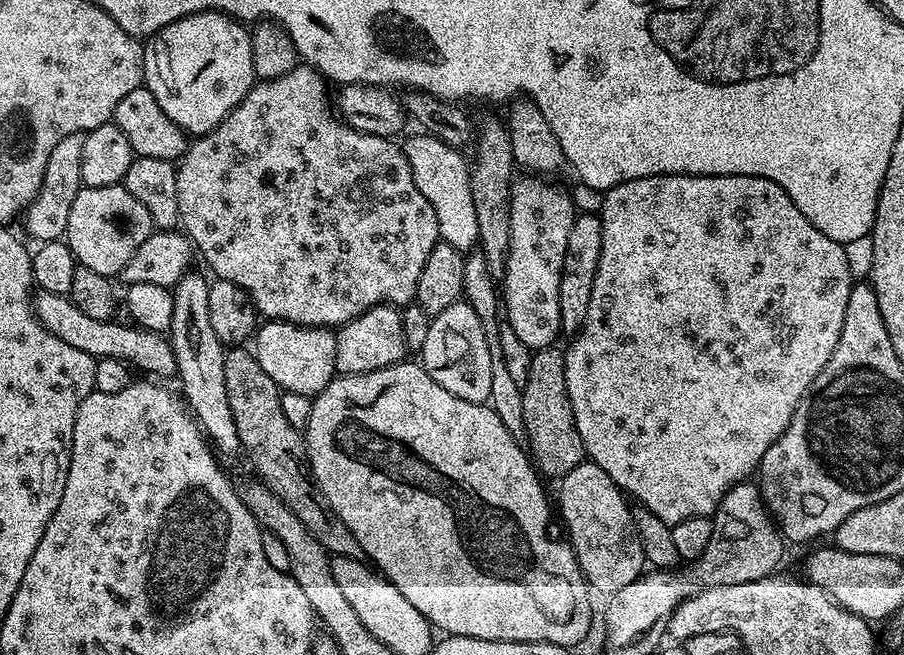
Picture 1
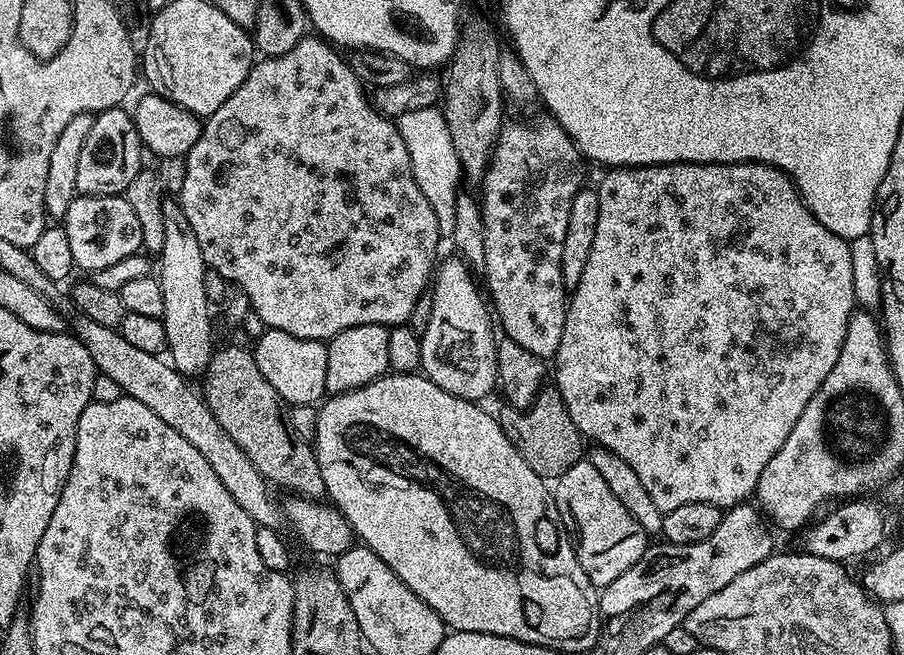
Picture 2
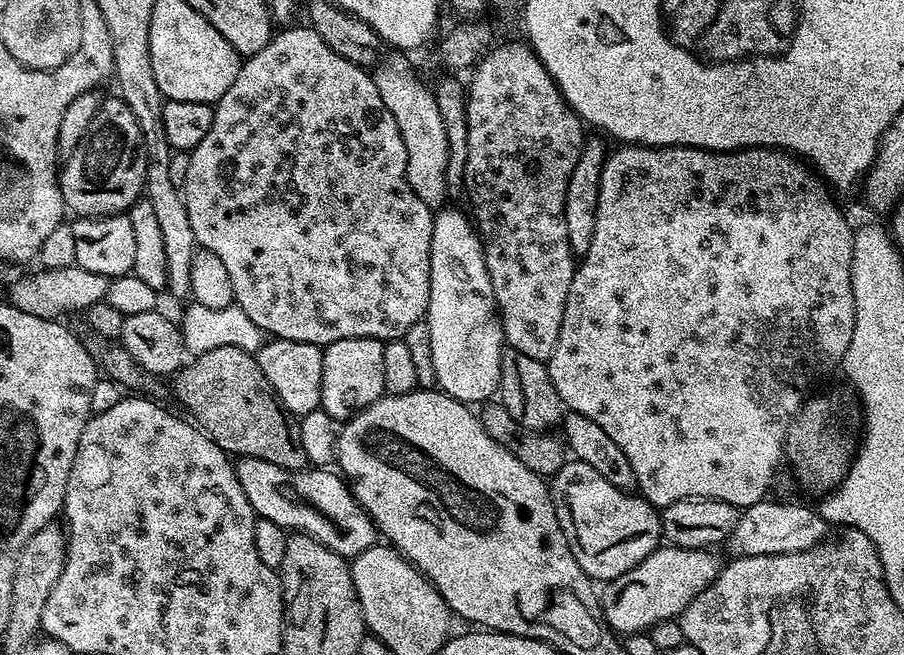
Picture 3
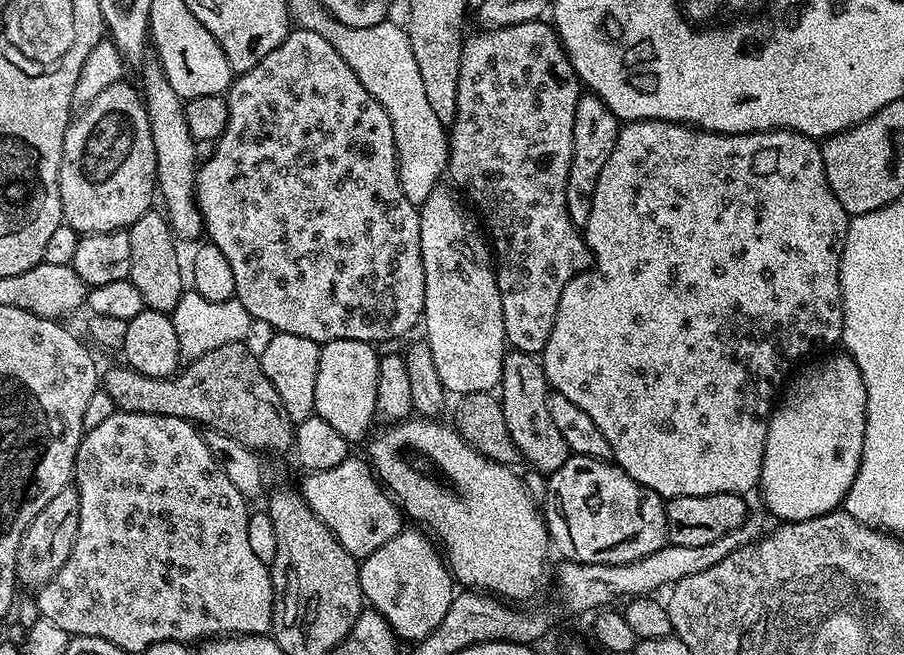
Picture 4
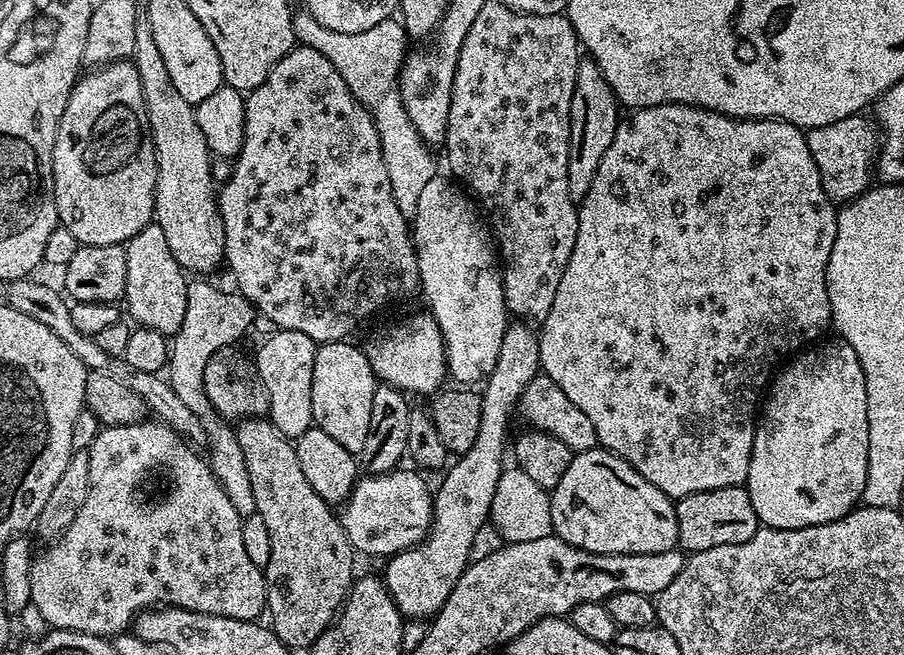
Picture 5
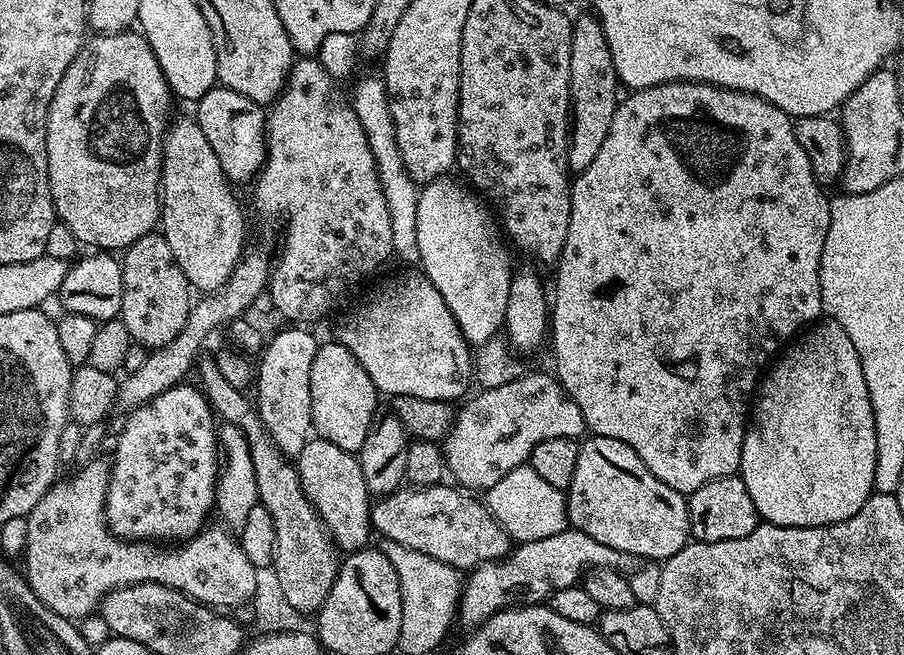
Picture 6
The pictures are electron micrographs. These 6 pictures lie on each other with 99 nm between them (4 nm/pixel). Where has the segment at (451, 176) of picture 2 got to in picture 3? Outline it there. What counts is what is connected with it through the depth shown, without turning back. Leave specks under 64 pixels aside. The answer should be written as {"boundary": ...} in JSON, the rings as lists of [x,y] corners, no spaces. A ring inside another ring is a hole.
{"boundary":[[[392,55],[396,56],[390,57],[386,62],[384,60],[375,69],[374,79],[378,86],[378,94],[382,94],[382,102],[386,102],[386,110],[390,110],[390,114],[394,114],[394,122],[398,122],[398,130],[406,146],[406,178],[414,194],[418,194],[418,198],[422,198],[422,202],[426,202],[428,208],[436,210],[445,203],[447,197],[446,126],[443,125],[439,114],[435,91],[431,87],[427,88],[416,77],[411,62],[404,57],[407,55]]]}

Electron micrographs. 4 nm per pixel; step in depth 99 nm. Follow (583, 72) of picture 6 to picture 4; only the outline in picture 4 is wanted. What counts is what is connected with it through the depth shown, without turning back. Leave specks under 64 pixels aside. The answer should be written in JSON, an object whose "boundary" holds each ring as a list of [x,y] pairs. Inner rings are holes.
{"boundary":[[[595,94],[581,95],[574,114],[574,150],[566,186],[566,210],[581,230],[588,224],[590,206],[594,206],[594,186],[598,186],[598,174],[602,174],[602,166],[606,166],[610,150],[614,150],[614,142],[618,142],[621,127],[621,121],[608,109],[606,102],[602,102]]]}

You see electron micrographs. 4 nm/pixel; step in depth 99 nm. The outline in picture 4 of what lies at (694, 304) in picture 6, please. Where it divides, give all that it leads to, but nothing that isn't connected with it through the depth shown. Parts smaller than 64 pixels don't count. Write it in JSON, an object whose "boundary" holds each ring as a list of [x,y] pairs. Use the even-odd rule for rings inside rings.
{"boundary":[[[633,120],[625,123],[618,134],[618,142],[614,142],[614,150],[610,150],[610,158],[607,160],[606,166],[602,166],[602,174],[598,174],[598,186],[594,186],[594,206],[590,206],[590,218],[582,230],[588,249],[592,252],[594,263],[587,272],[578,273],[566,286],[566,290],[562,290],[562,298],[558,298],[558,318],[554,318],[554,330],[550,330],[550,338],[542,353],[544,377],[548,379],[549,385],[555,391],[570,398],[570,402],[574,402],[574,406],[586,410],[586,414],[590,414],[590,418],[594,418],[594,426],[598,426],[598,430],[602,430],[602,434],[606,434],[606,442],[610,442],[614,463],[626,474],[630,474],[630,478],[634,478],[634,482],[638,482],[643,488],[654,490],[665,498],[705,496],[706,494],[734,494],[735,496],[748,494],[751,488],[753,491],[760,483],[762,458],[766,450],[768,417],[772,415],[774,401],[781,389],[785,387],[790,373],[801,362],[807,361],[825,350],[835,349],[832,347],[835,344],[837,347],[844,335],[844,307],[840,293],[840,255],[846,242],[849,219],[848,212],[842,210],[841,203],[838,202],[828,185],[826,170],[823,168],[821,145],[810,136],[803,136],[800,132],[789,132],[787,128],[777,128],[775,132],[726,134],[725,132],[704,132],[700,128],[666,122],[665,120]]]}

